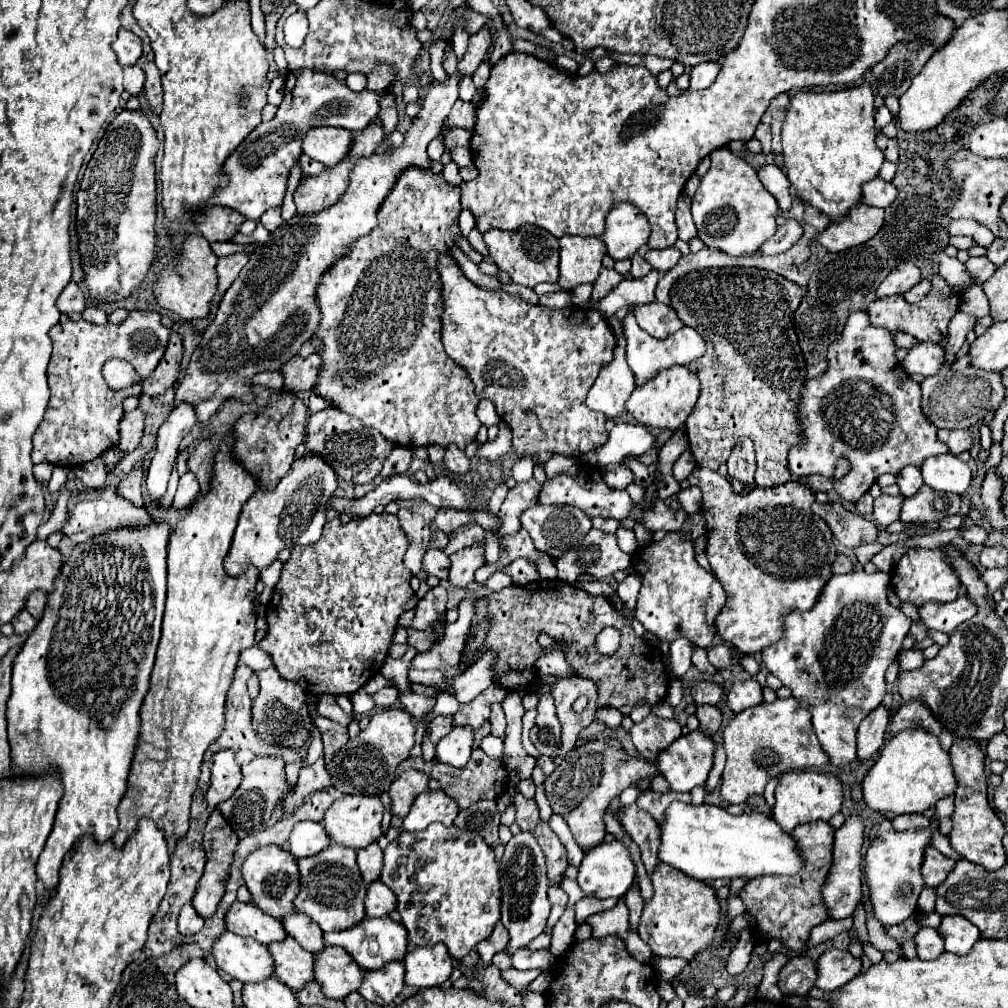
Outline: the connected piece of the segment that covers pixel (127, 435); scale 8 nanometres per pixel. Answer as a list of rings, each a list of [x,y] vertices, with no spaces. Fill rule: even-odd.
[[[133,409],[133,411],[125,413],[125,417],[121,421],[121,439],[115,449],[121,449],[121,451],[125,449],[127,453],[137,449],[141,435],[143,435],[143,427],[145,427],[145,411]]]

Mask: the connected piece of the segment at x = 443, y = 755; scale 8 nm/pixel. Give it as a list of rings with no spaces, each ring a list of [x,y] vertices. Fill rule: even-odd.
[[[453,727],[451,733],[437,743],[435,753],[441,763],[453,767],[465,767],[465,763],[471,757],[471,747],[473,747],[473,729]]]

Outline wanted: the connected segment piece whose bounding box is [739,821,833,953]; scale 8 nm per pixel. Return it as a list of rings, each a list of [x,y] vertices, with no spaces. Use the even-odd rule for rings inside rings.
[[[813,821],[813,825],[799,825],[799,829],[793,829],[791,835],[801,845],[805,869],[797,873],[797,877],[757,877],[757,881],[749,881],[739,891],[739,897],[745,903],[747,913],[755,917],[755,923],[751,925],[755,939],[779,939],[789,951],[801,953],[809,931],[827,921],[827,911],[821,901],[821,887],[833,859],[833,829],[825,821]]]

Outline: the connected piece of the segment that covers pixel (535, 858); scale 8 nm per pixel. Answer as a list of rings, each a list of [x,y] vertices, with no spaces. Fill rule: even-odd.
[[[519,831],[511,837],[511,841],[505,845],[503,859],[499,861],[499,873],[501,873],[501,923],[511,935],[511,943],[507,947],[509,953],[515,953],[517,949],[523,949],[531,939],[543,933],[549,917],[551,903],[547,899],[547,867],[545,867],[545,855],[529,831]]]

